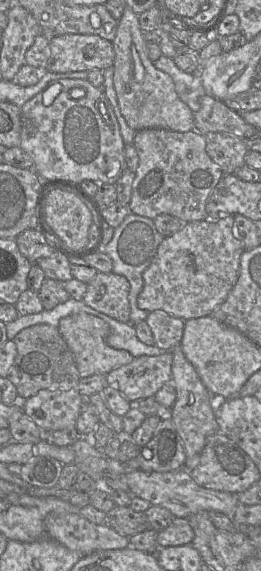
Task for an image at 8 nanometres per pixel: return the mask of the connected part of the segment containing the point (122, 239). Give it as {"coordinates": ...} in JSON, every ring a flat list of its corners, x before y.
{"coordinates":[[130,213,119,226,114,228,114,235,111,241,106,246,103,246,103,251,113,261,112,272,125,276,130,283,128,298,131,311,129,322,133,325,140,321,146,321,149,314,148,311,138,307,137,299,143,288,143,272,150,265,164,238,156,229,153,219]]}

